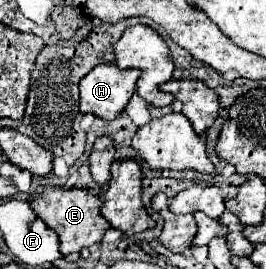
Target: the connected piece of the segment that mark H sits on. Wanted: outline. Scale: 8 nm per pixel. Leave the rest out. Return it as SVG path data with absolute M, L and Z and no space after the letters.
M106 63L94 67L80 81L80 111L82 113L94 113L96 117L102 117L102 119L116 119L124 111L130 97L134 95L138 75L140 75L140 71L120 69L116 65L106 65Z

